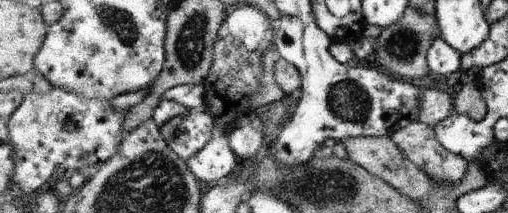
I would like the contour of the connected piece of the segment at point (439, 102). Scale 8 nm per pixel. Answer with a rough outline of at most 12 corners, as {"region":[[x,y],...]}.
{"region":[[421,88],[418,122],[434,127],[451,115],[440,88]]}

